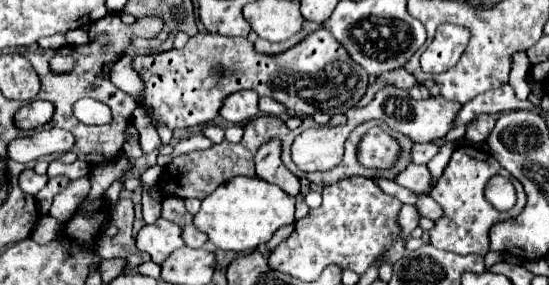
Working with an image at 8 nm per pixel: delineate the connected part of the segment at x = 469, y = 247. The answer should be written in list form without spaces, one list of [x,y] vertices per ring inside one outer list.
[[[460,145],[448,167],[444,169],[442,177],[438,179],[438,183],[434,185],[434,189],[430,191],[430,197],[442,207],[442,217],[436,219],[436,227],[430,229],[430,243],[436,249],[444,249],[444,251],[452,251],[458,255],[486,255],[488,253],[488,229],[492,227],[492,223],[500,221],[500,219],[508,219],[514,217],[516,213],[520,213],[526,197],[524,193],[520,195],[520,191],[516,191],[516,205],[510,209],[510,215],[502,215],[502,211],[494,209],[486,197],[484,197],[484,187],[490,181],[490,177],[500,175],[500,165],[498,161],[486,153],[480,151],[472,145]]]

